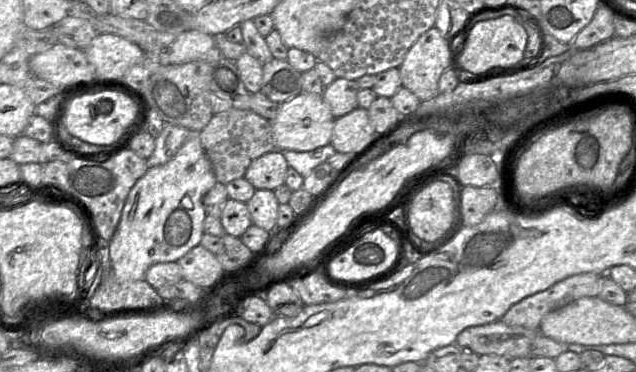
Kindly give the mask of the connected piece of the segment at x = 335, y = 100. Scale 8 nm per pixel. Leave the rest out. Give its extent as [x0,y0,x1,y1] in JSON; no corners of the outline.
[323,78,360,118]

